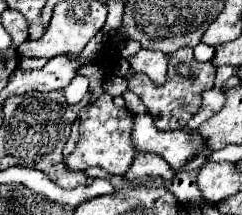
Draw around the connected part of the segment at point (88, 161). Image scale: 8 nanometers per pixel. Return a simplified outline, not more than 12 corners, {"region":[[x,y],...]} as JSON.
{"region":[[109,94],[81,114],[65,166],[125,174],[133,114]]}

